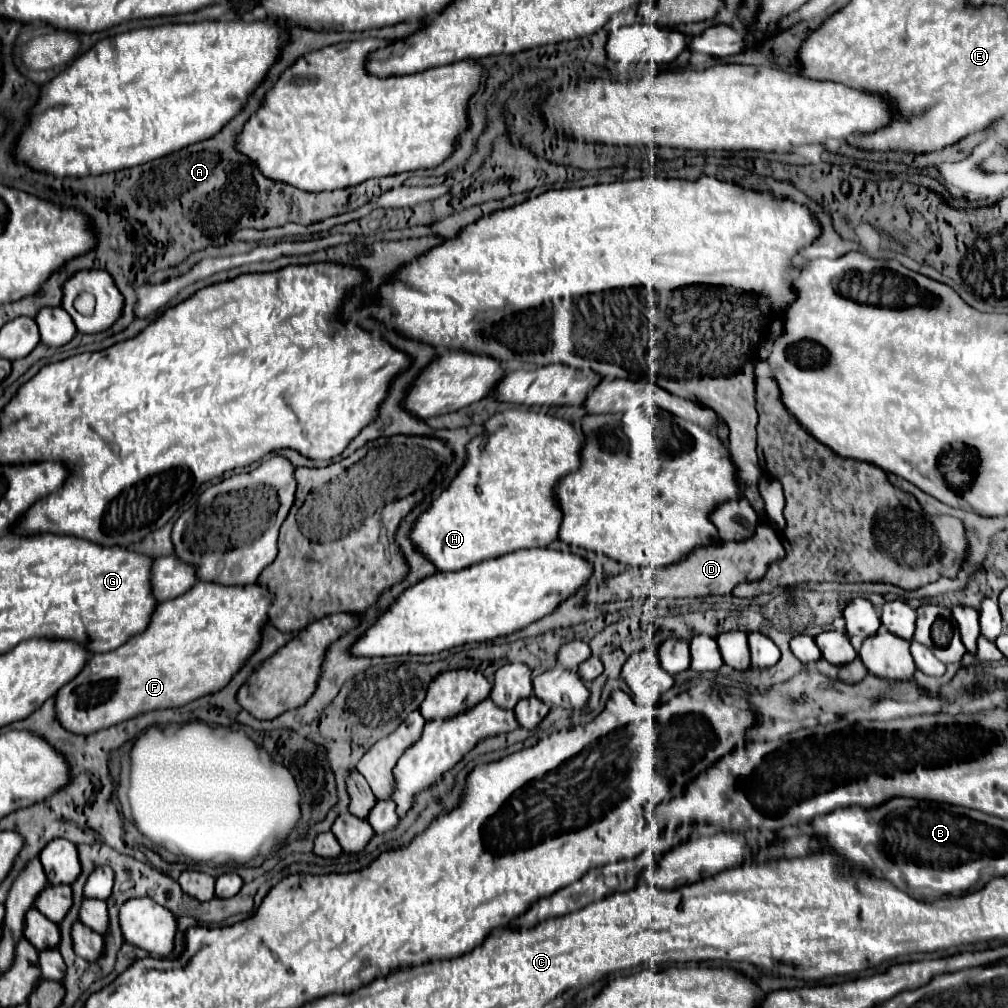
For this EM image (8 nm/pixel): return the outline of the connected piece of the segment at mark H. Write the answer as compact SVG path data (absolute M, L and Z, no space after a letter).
M506 409L492 415L484 423L484 431L466 445L464 467L430 507L418 515L410 531L414 547L438 571L458 571L518 549L550 545L558 539L558 527L562 521L562 511L554 499L554 487L560 477L580 467L580 449L582 433L574 423L526 409Z

